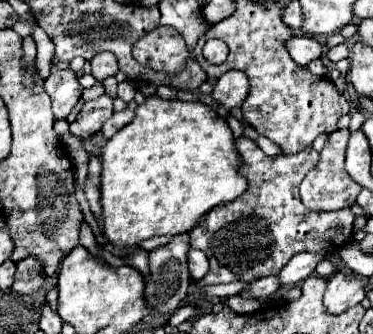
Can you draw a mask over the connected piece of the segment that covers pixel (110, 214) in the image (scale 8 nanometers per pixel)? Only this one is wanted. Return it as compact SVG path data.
M148 97L142 105L136 107L136 117L132 119L132 123L128 123L126 127L122 127L112 139L106 141L106 145L102 147L102 173L100 173L100 205L102 205L102 225L104 225L104 239L114 245L114 247L130 247L130 245L138 245L140 241L148 239L148 237L156 237L156 235L178 235L178 233L186 233L192 227L198 225L198 219L202 219L202 215L206 215L212 207L220 205L220 203L228 203L236 197L240 197L248 183L246 179L238 173L238 153L234 147L234 135L228 127L228 123L214 113L208 105L204 103L190 103L190 101L180 101L180 99L160 99L160 97Z

